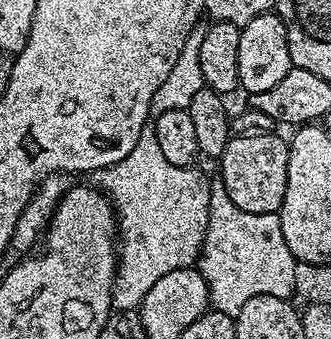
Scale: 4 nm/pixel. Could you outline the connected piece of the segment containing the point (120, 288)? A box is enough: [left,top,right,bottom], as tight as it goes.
[96,125,211,311]

